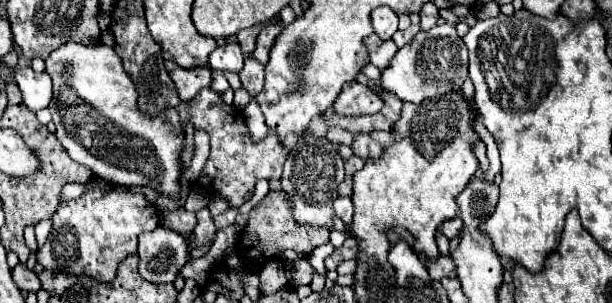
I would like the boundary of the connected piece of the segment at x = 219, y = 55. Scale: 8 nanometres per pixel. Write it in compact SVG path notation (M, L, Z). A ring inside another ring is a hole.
M236 36L227 37L225 39L226 45L222 47L216 47L208 61L210 61L210 67L212 69L220 69L220 71L234 71L238 73L244 65L244 55L240 51L240 45L238 43L229 43L237 42Z

